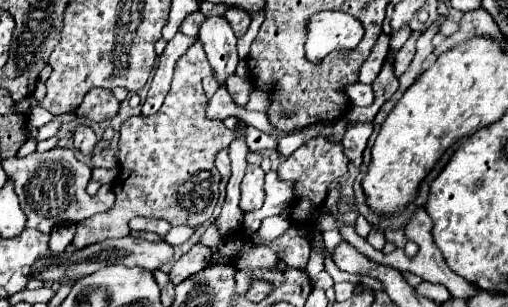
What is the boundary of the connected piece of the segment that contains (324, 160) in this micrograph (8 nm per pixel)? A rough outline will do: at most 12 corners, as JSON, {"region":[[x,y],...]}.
{"region":[[315,138],[287,156],[279,180],[295,200],[325,202],[329,184],[347,172],[341,144]]}

